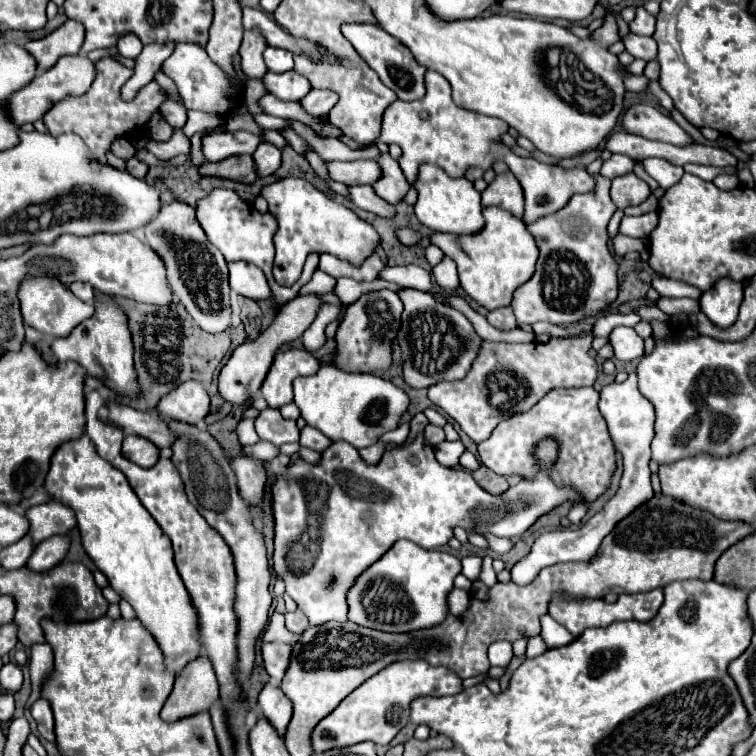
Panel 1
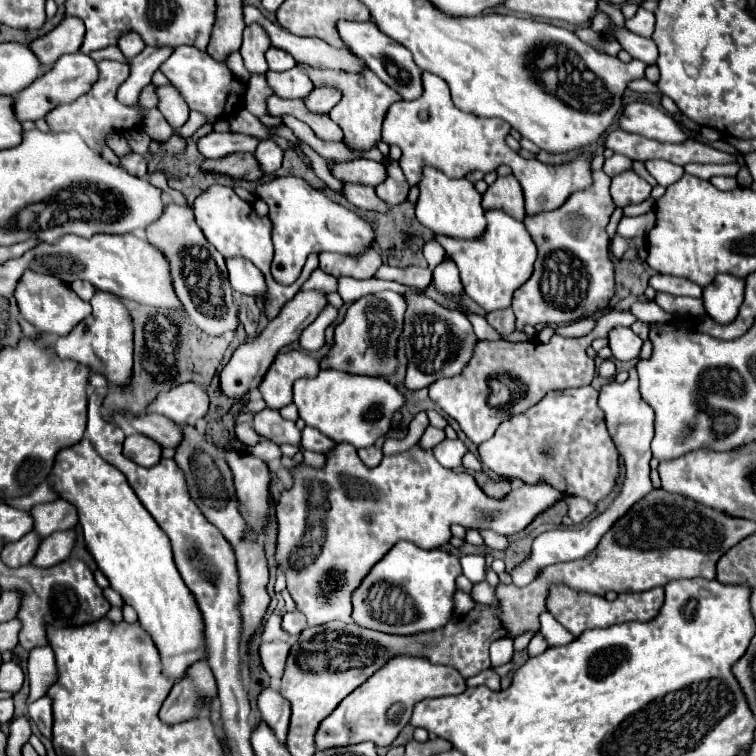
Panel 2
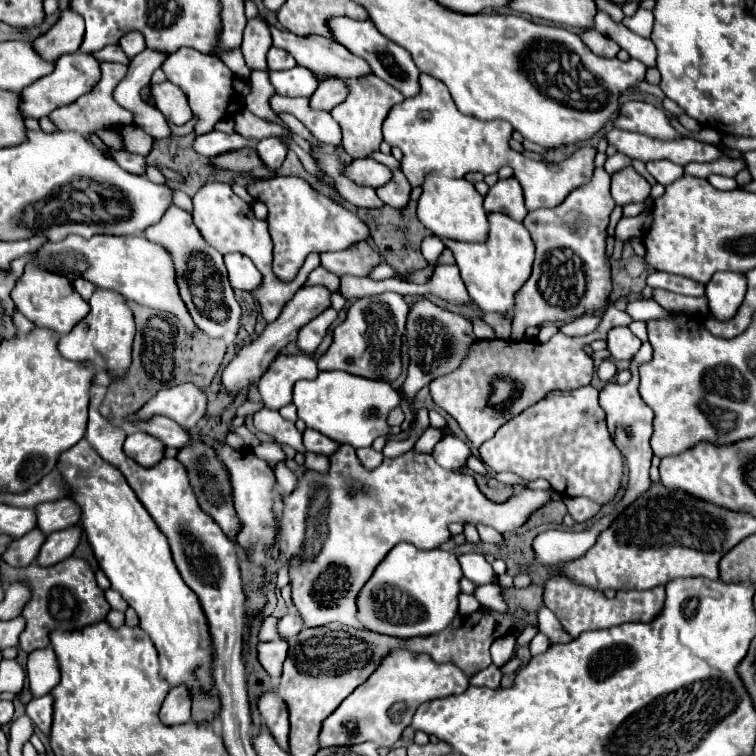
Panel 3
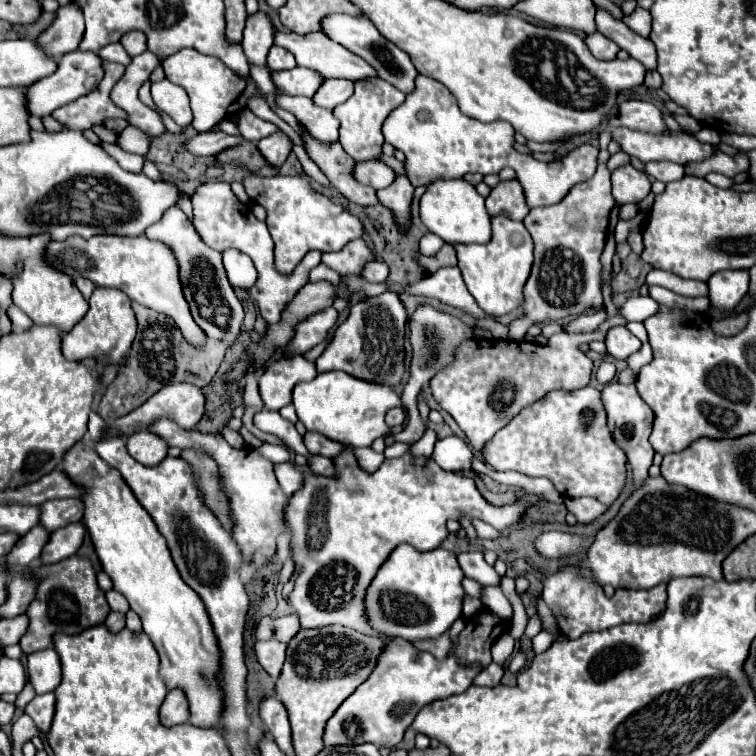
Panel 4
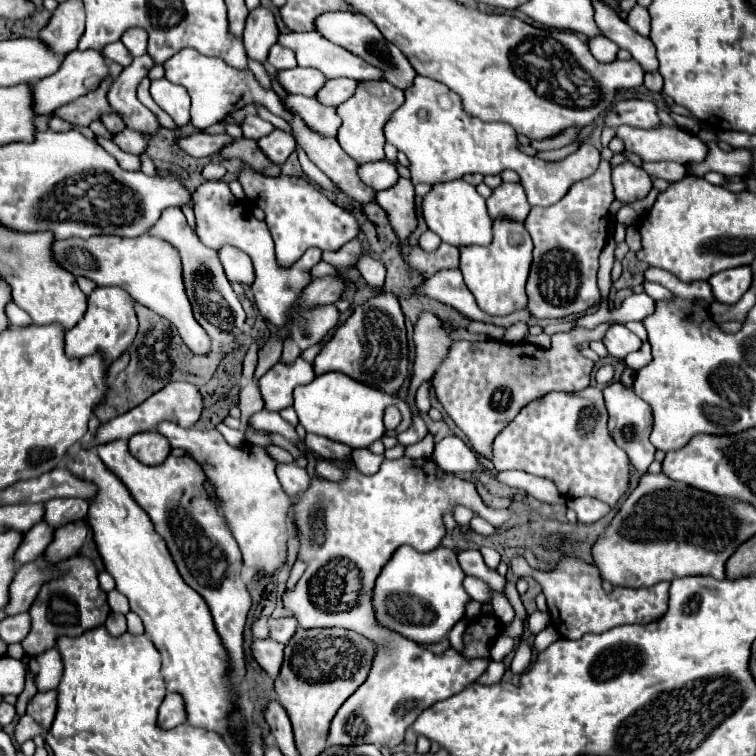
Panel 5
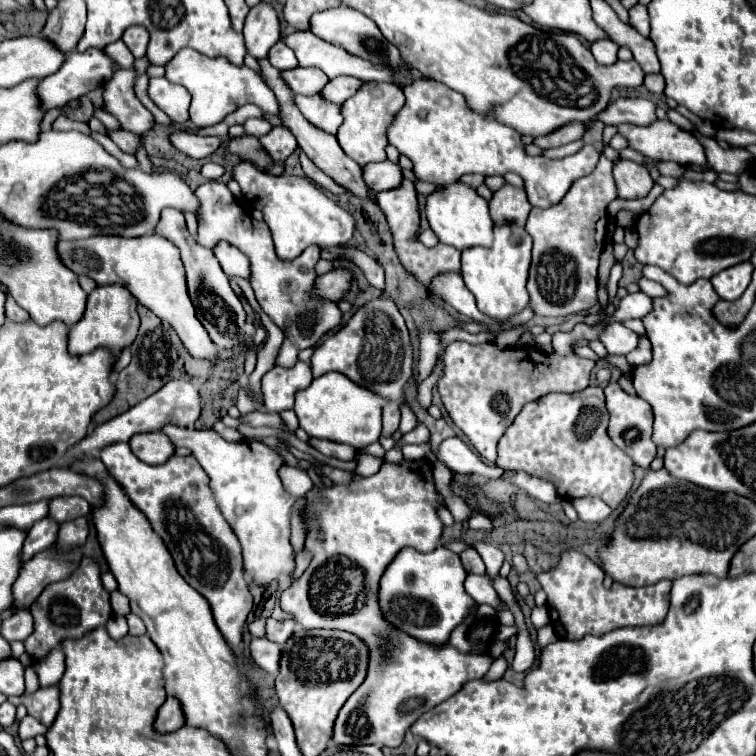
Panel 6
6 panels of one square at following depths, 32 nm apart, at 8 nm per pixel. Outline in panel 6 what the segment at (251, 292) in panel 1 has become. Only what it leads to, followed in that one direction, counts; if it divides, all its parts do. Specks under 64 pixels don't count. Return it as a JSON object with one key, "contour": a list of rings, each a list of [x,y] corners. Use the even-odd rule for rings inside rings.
{"contour":[[[220,242],[216,244],[216,248],[212,248],[212,252],[228,276],[250,278],[250,262],[238,248],[234,248],[228,242]]]}

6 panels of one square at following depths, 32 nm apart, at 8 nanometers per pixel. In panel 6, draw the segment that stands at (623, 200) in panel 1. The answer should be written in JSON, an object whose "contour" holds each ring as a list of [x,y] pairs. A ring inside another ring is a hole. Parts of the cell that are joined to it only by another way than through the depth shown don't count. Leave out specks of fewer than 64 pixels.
{"contour":[[[618,160],[614,164],[614,180],[618,186],[618,198],[624,200],[644,198],[654,186],[654,180],[646,166],[632,160]]]}

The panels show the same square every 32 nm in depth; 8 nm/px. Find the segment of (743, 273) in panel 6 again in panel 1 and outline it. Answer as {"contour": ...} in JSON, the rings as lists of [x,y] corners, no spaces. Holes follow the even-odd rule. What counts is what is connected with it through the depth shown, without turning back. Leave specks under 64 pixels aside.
{"contour":[[[716,280],[708,292],[702,294],[702,312],[720,328],[728,328],[736,322],[738,308],[744,298],[744,284],[736,280]]]}

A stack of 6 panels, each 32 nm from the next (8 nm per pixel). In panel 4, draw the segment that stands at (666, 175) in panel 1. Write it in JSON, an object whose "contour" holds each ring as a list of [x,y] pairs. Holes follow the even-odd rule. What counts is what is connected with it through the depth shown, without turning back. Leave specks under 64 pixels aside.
{"contour":[[[648,162],[648,174],[654,176],[656,180],[662,180],[662,182],[674,182],[674,180],[680,180],[684,178],[684,166],[680,164],[672,164],[672,162]]]}

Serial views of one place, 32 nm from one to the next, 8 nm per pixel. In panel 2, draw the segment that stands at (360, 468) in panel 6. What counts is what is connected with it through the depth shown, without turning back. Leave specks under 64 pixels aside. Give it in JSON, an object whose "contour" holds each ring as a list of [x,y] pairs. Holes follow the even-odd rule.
{"contour":[[[370,446],[370,448],[358,450],[358,456],[360,456],[360,460],[362,460],[368,468],[374,468],[374,466],[380,464],[380,460],[382,460],[382,450]]]}

